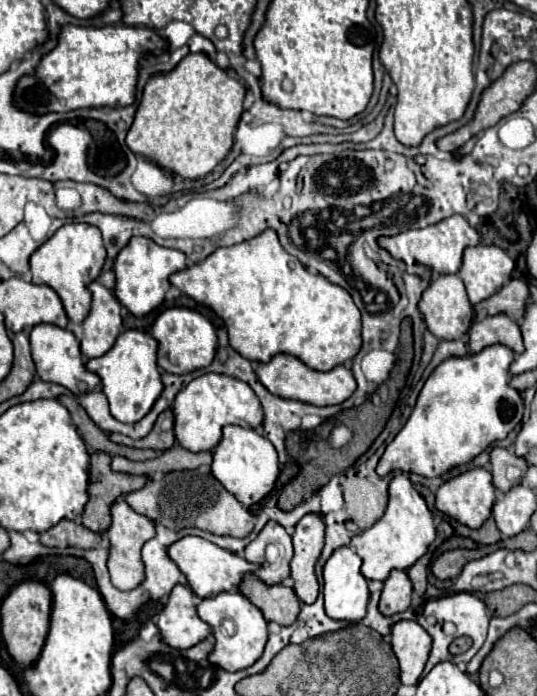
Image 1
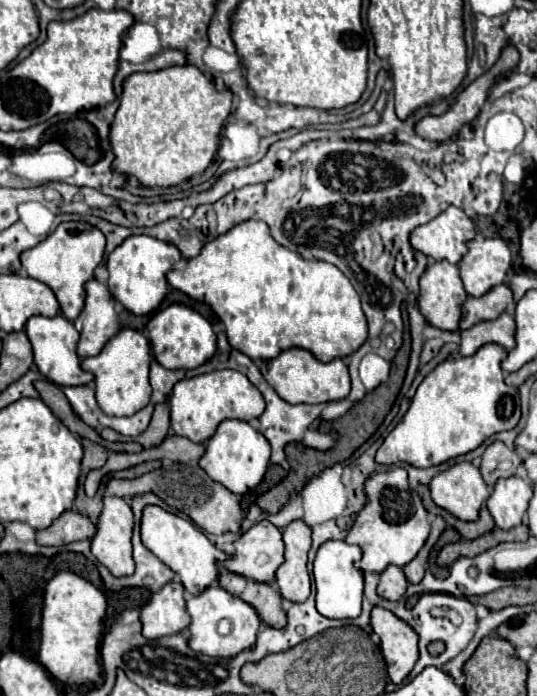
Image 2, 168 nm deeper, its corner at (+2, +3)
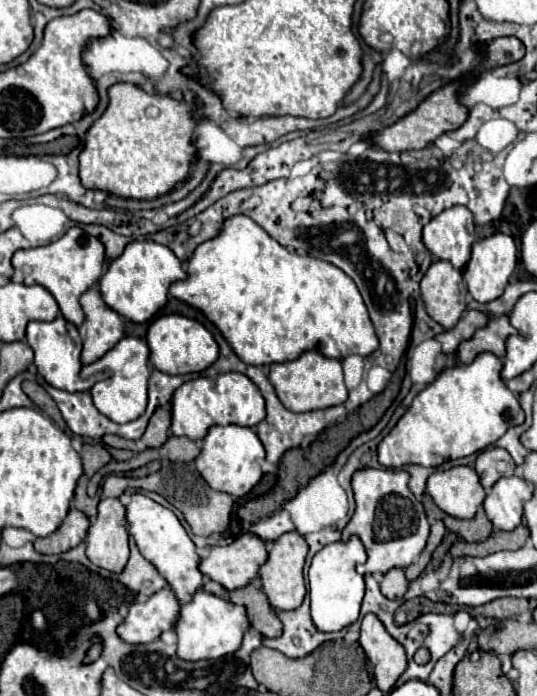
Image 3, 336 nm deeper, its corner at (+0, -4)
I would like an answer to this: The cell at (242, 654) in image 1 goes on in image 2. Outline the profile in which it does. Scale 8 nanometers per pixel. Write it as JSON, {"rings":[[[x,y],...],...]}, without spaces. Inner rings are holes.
{"rings":[[[216,584],[204,588],[198,596],[188,598],[186,610],[192,618],[192,622],[188,626],[188,632],[190,632],[188,646],[198,654],[234,658],[238,652],[252,648],[256,642],[256,634],[258,634],[258,626],[260,626],[260,618],[258,618],[256,610],[250,604],[246,604],[244,600],[228,594],[224,588],[220,588]]]}

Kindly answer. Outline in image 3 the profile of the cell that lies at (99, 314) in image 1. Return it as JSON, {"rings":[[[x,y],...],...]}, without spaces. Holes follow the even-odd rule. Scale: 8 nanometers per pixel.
{"rings":[[[88,289],[80,297],[80,305],[86,313],[84,329],[86,329],[86,339],[84,339],[84,349],[82,349],[82,363],[94,363],[98,361],[106,351],[110,351],[124,335],[122,329],[122,317],[106,307],[100,291]]]}

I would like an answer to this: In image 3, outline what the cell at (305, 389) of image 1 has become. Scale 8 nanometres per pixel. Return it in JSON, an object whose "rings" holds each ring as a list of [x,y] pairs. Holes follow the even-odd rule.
{"rings":[[[306,351],[294,361],[272,363],[268,379],[274,385],[276,395],[282,401],[282,405],[286,409],[294,411],[294,413],[334,407],[334,405],[340,405],[348,399],[348,389],[344,385],[342,363],[338,359],[328,359],[318,351]]]}

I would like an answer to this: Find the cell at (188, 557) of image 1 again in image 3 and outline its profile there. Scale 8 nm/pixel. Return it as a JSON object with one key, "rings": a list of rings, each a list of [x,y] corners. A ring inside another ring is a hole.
{"rings":[[[134,493],[130,505],[126,507],[126,519],[128,519],[130,535],[134,537],[140,553],[170,583],[176,597],[182,603],[190,603],[194,593],[204,585],[204,575],[200,571],[200,557],[196,553],[196,545],[188,537],[186,529],[178,521],[178,517],[170,509],[152,501],[150,497],[146,497],[142,493]]]}

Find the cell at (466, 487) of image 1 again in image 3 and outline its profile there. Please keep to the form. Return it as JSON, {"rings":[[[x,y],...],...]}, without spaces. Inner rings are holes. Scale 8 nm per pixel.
{"rings":[[[452,467],[432,473],[426,491],[444,513],[456,519],[472,519],[486,499],[480,477],[472,467]]]}

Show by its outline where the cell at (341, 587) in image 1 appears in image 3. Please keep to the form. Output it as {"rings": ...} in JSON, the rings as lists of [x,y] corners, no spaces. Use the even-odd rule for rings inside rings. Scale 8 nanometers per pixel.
{"rings":[[[352,537],[348,543],[336,541],[320,549],[308,571],[308,595],[312,621],[318,631],[340,631],[352,625],[360,617],[360,607],[364,599],[364,575],[358,571],[366,563],[366,551],[358,537]]]}

